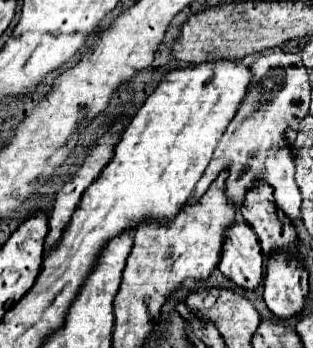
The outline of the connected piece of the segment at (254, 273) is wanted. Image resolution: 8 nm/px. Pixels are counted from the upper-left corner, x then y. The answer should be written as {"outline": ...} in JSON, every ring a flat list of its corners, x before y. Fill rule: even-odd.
{"outline":[[246,222,230,226,218,270,242,290,258,290,264,278,264,258,258,236]]}

